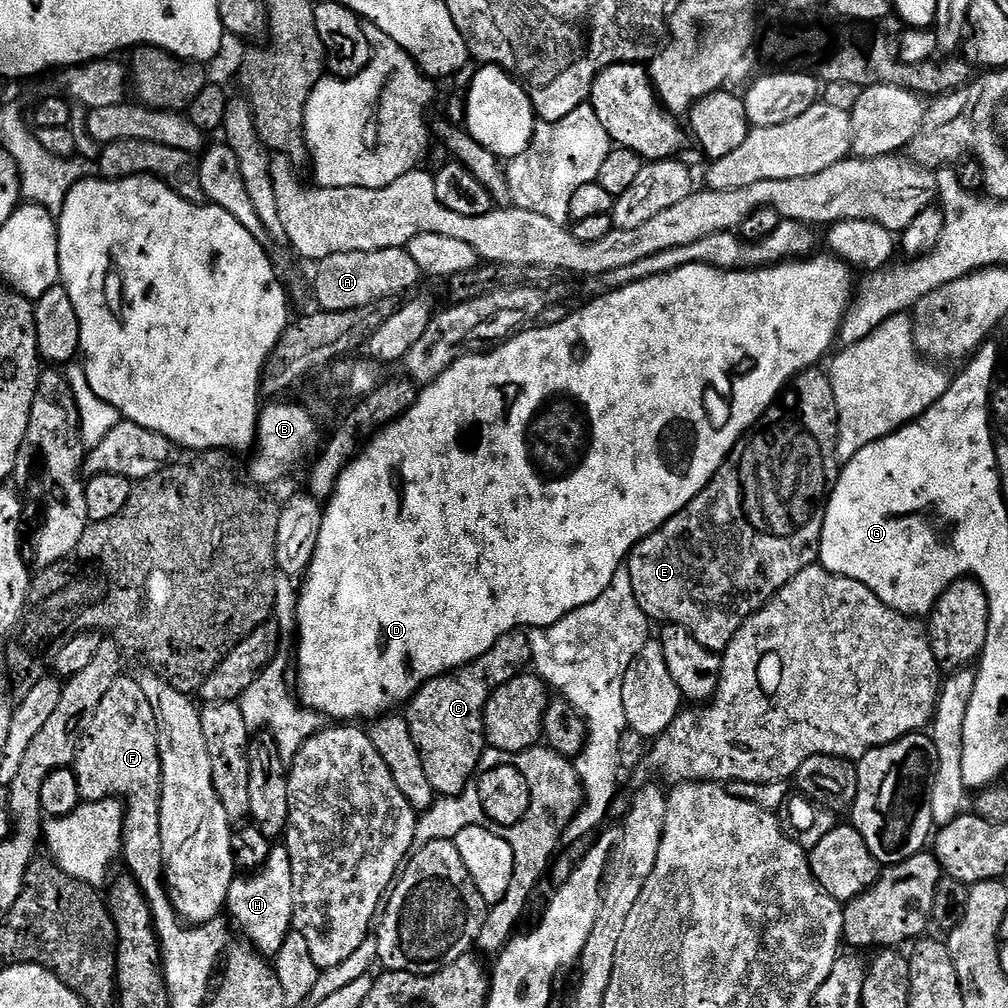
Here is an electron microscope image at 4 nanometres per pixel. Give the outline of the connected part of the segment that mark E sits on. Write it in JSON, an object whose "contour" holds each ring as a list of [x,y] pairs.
{"contour":[[[815,367],[799,372],[780,393],[778,406],[769,408],[758,427],[745,432],[733,446],[711,482],[681,512],[632,547],[626,561],[630,586],[634,586],[634,598],[649,621],[682,626],[703,648],[722,654],[752,613],[764,607],[801,570],[817,563],[830,482],[840,477],[842,467],[836,457],[839,423],[834,386],[827,371]]]}

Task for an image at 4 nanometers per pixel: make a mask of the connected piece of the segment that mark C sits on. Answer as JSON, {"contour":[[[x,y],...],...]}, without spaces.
{"contour":[[[517,630],[506,632],[502,638],[486,654],[482,654],[469,664],[464,664],[454,672],[446,672],[443,676],[435,676],[426,682],[412,697],[407,705],[406,719],[414,734],[414,742],[418,746],[418,754],[422,754],[422,767],[426,769],[426,778],[430,778],[430,786],[440,796],[456,796],[470,782],[476,772],[478,762],[486,747],[484,739],[484,707],[492,691],[500,684],[510,682],[510,678],[521,675],[524,667],[532,664],[532,647],[528,632]]]}

